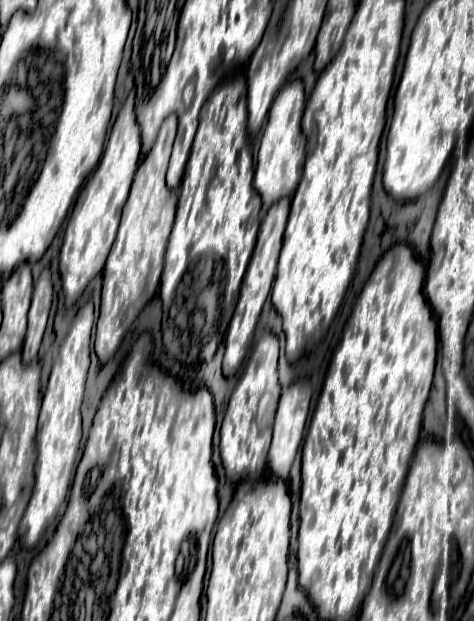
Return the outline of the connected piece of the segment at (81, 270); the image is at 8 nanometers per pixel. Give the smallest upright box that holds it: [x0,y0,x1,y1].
[59,95,141,309]

